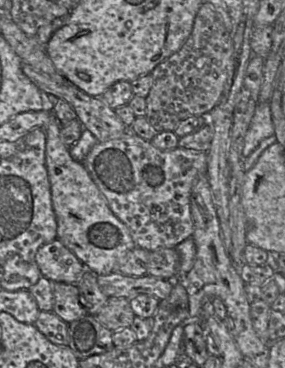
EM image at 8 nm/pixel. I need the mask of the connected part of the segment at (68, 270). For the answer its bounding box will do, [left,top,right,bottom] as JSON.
[35,238,87,284]

